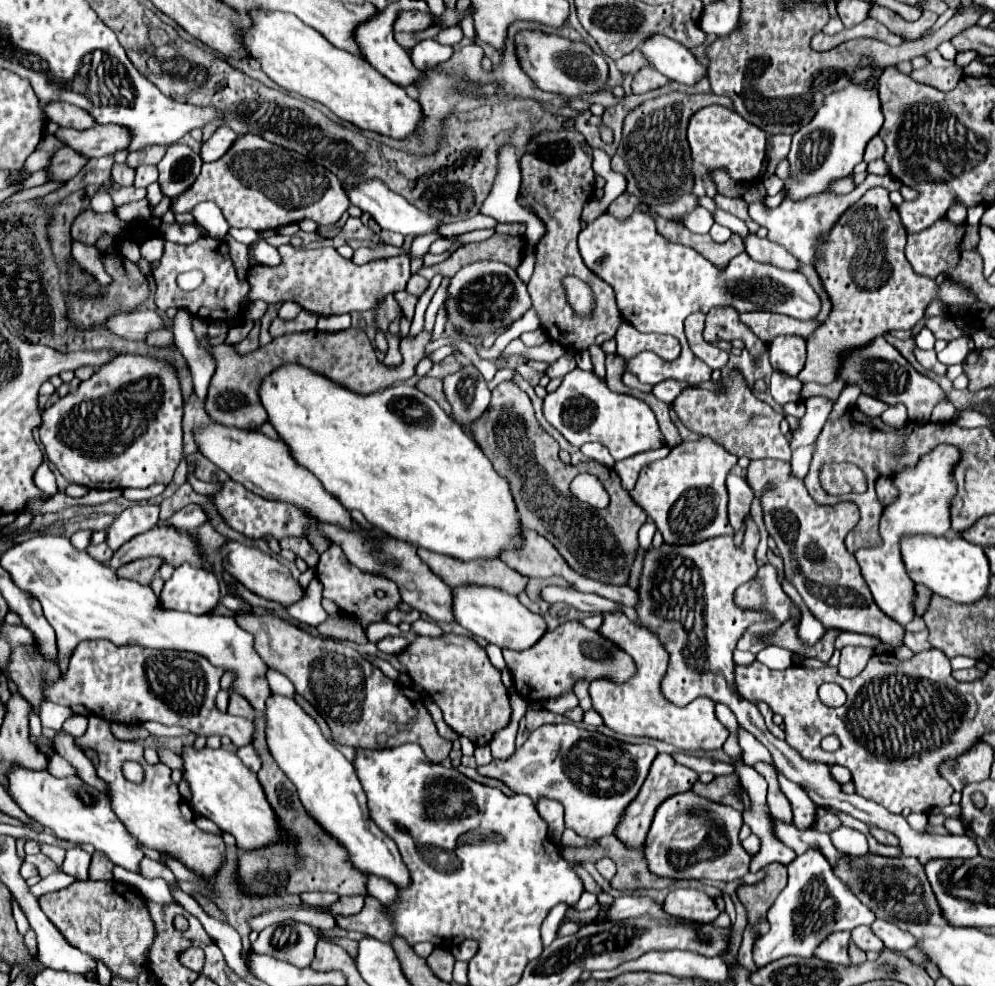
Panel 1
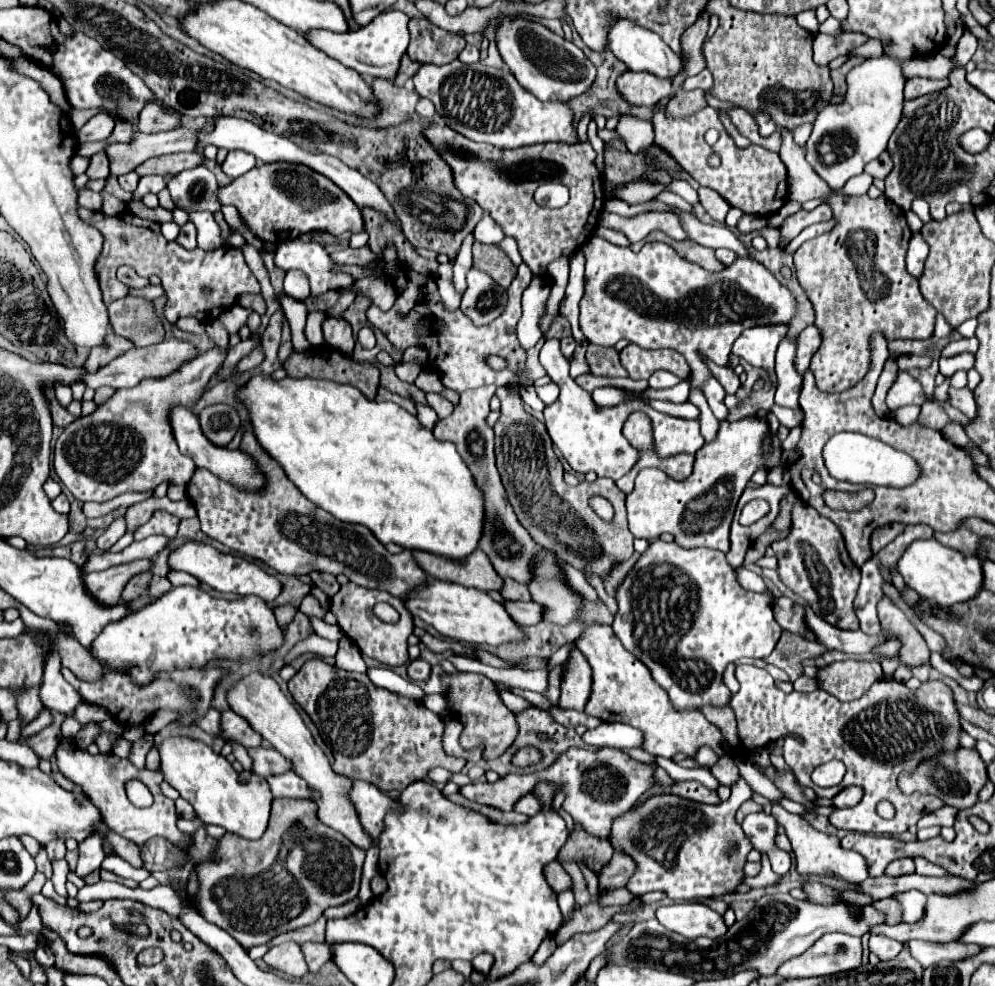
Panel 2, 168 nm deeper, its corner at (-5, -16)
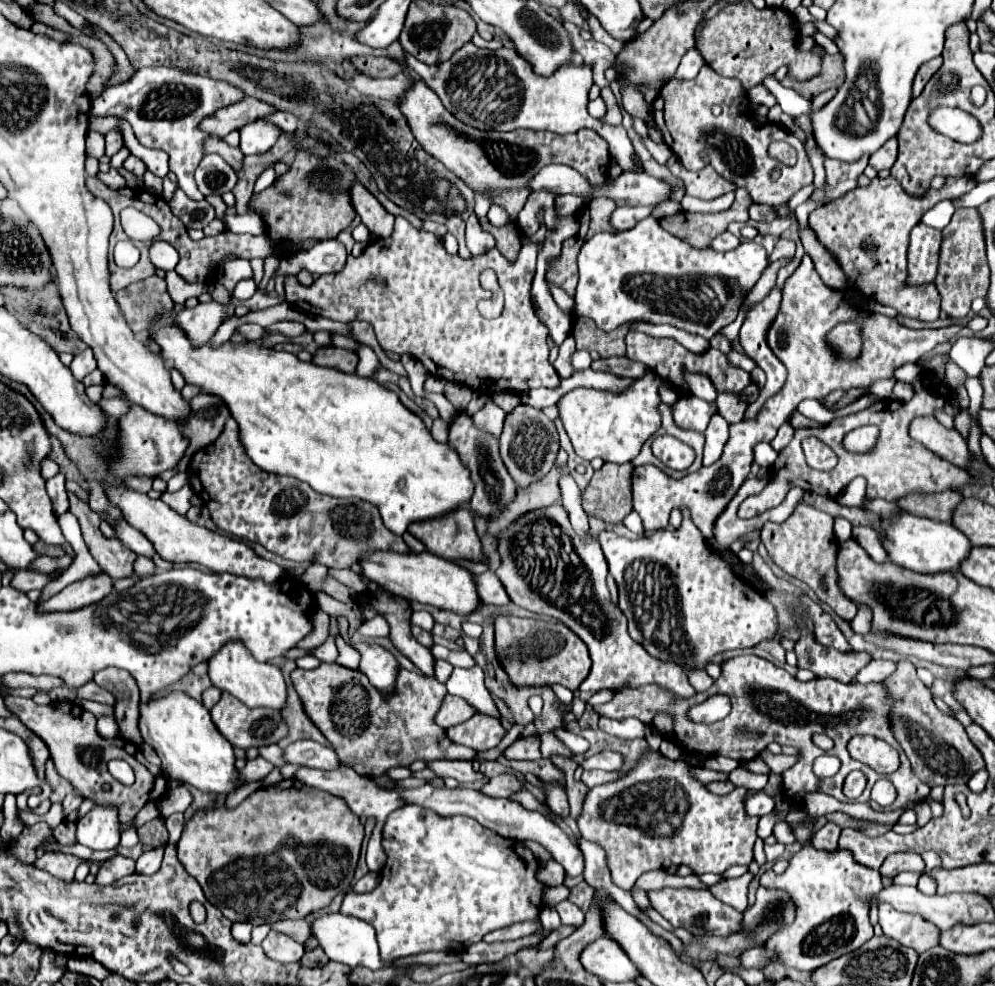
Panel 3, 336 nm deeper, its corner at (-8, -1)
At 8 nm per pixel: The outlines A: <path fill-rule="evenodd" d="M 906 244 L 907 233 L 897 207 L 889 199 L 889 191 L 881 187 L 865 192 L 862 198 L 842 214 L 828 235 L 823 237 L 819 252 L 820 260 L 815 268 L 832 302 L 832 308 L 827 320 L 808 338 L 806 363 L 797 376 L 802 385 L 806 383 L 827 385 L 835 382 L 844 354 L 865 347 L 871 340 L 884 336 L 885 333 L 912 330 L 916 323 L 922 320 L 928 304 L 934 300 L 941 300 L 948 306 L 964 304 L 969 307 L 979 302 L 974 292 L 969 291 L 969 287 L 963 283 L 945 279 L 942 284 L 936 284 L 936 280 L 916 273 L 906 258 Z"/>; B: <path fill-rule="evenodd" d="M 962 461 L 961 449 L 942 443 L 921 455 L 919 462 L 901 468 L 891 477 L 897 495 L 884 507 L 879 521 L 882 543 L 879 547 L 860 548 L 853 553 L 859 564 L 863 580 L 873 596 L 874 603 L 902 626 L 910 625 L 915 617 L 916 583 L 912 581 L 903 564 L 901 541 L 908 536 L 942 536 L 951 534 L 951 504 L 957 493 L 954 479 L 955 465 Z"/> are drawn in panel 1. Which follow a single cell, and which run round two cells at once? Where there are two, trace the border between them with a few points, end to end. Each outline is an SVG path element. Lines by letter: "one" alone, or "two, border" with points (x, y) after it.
A: one
B: one

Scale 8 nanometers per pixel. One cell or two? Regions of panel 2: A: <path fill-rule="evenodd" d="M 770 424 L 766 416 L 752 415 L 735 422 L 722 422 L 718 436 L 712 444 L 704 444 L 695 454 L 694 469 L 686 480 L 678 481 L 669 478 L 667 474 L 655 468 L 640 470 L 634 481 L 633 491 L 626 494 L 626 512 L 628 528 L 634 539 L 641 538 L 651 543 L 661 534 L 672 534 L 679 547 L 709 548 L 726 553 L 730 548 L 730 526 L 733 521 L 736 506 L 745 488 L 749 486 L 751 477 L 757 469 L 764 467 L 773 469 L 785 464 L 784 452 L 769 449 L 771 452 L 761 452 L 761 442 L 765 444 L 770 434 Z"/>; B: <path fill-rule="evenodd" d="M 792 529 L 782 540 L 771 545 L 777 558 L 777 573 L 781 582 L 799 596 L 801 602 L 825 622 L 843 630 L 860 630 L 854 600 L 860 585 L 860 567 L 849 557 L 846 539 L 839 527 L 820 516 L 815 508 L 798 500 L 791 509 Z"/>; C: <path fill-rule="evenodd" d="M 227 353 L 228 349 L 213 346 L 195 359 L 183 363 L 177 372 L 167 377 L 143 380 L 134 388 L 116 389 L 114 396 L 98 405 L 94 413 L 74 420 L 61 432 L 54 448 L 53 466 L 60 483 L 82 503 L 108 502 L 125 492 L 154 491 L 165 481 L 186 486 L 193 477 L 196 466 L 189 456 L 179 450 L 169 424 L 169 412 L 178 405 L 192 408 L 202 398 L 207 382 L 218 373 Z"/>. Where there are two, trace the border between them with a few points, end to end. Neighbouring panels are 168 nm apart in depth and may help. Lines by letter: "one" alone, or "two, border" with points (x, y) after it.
A: one
B: one
C: one

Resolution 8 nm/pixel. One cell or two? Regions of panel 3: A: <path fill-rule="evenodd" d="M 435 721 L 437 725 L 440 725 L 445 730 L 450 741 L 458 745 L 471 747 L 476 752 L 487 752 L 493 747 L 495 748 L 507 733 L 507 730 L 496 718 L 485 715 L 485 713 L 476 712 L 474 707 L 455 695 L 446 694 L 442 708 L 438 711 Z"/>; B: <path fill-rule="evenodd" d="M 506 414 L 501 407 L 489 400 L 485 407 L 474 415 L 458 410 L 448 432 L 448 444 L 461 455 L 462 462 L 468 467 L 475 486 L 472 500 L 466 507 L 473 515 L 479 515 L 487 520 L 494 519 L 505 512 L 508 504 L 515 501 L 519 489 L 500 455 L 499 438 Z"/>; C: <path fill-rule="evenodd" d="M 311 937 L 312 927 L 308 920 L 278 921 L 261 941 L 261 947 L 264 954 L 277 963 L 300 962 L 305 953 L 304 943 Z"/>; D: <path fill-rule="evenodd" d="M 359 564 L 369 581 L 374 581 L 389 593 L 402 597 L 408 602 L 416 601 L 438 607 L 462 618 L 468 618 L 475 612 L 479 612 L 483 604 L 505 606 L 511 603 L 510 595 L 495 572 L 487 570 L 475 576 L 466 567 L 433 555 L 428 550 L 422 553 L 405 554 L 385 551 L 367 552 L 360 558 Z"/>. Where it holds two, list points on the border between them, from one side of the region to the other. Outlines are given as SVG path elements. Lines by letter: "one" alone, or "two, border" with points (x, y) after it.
A: two, border (475, 712), (462, 722), (444, 729)
B: two, border (473, 415), (473, 422), (478, 427), (492, 432), (498, 438)
C: two, border (271, 930), (284, 932), (303, 945)
D: two, border (475, 576), (476, 590), (483, 603)

